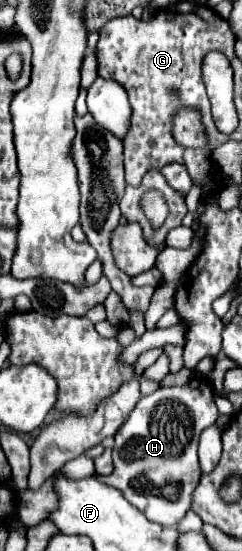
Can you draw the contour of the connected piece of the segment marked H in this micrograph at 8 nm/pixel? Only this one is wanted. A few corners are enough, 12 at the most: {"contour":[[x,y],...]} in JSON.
{"contour":[[200,375],[142,397],[116,433],[118,489],[174,527],[216,419]]}

